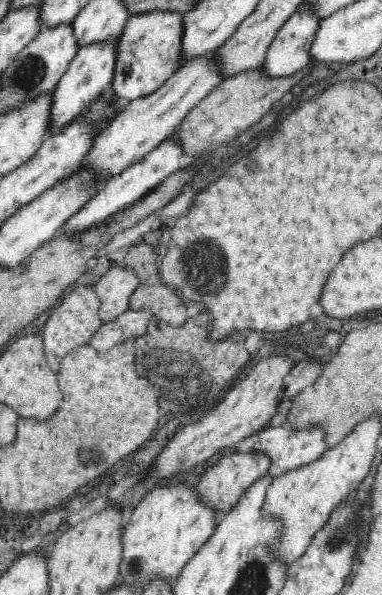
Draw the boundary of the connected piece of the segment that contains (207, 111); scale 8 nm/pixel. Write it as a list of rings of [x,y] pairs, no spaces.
[[[311,61],[300,73],[292,74],[289,77],[271,78],[263,76],[262,69],[252,68],[246,72],[240,72],[236,77],[224,79],[218,86],[215,86],[190,113],[175,126],[173,137],[182,147],[188,156],[200,156],[204,152],[210,152],[214,146],[220,146],[228,142],[230,138],[236,138],[242,130],[256,124],[275,102],[296,82],[301,80],[312,69],[316,61]]]

